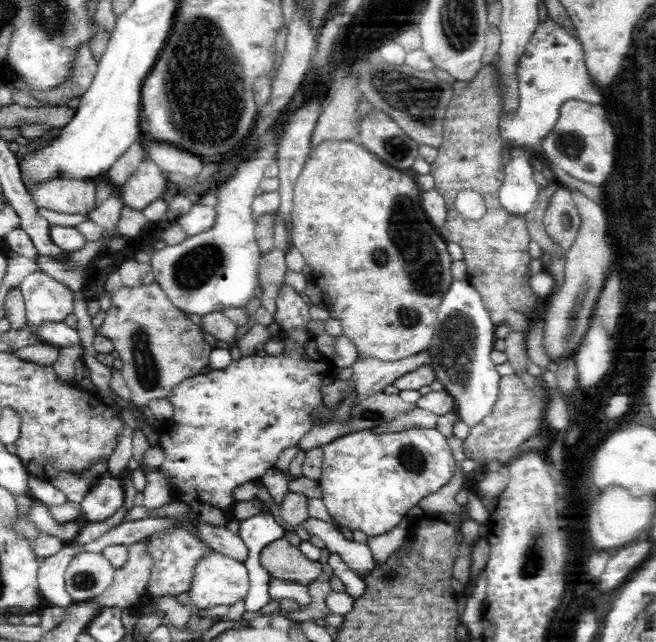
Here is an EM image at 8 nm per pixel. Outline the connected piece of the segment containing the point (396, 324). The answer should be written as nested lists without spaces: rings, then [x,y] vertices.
[[[327,140],[313,148],[306,159],[302,172],[293,188],[291,199],[291,237],[292,246],[298,248],[304,257],[306,267],[312,269],[311,279],[322,292],[323,303],[332,319],[338,319],[342,327],[342,334],[347,336],[358,351],[360,357],[374,357],[384,362],[394,362],[403,358],[417,355],[418,352],[429,350],[432,336],[438,324],[437,312],[443,294],[453,281],[450,273],[452,264],[446,241],[431,225],[427,215],[421,207],[421,193],[415,179],[402,174],[401,169],[395,169],[378,159],[364,145],[352,141]]]

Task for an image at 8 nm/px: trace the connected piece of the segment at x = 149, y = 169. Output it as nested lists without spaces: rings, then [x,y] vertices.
[[[146,155],[127,182],[120,188],[122,202],[132,210],[142,212],[150,202],[162,198],[167,182],[164,170],[160,169]]]

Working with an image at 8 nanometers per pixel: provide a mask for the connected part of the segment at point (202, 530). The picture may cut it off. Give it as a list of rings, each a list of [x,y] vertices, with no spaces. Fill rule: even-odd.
[[[202,526],[197,528],[197,533],[215,552],[229,556],[241,563],[246,562],[248,547],[238,534],[233,534],[228,528]]]

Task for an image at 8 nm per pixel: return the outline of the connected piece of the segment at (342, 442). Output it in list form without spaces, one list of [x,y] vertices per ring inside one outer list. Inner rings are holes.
[[[409,428],[408,430],[402,430],[402,432],[388,433],[376,433],[370,431],[370,429],[366,429],[345,434],[344,436],[325,444],[323,447],[322,474],[319,477],[318,482],[320,488],[322,488],[322,500],[324,501],[328,514],[332,516],[335,522],[340,524],[340,526],[346,526],[350,531],[360,530],[364,532],[367,537],[380,536],[380,534],[385,534],[392,530],[392,528],[396,528],[396,524],[398,524],[404,516],[407,516],[407,512],[410,512],[410,508],[416,506],[422,498],[426,498],[426,495],[438,492],[438,490],[454,476],[456,460],[453,458],[453,452],[446,439],[447,438],[436,428]]]

